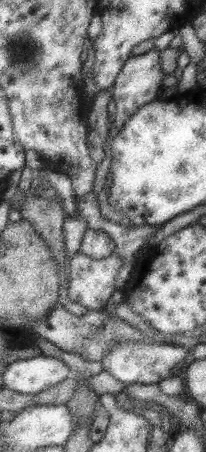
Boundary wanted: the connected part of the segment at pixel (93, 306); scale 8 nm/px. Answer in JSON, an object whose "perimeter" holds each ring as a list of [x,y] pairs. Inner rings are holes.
{"perimeter":[[[79,252],[70,257],[68,266],[68,298],[78,302],[87,311],[100,312],[115,292],[115,276],[121,266],[121,258],[115,253],[97,260]]]}

